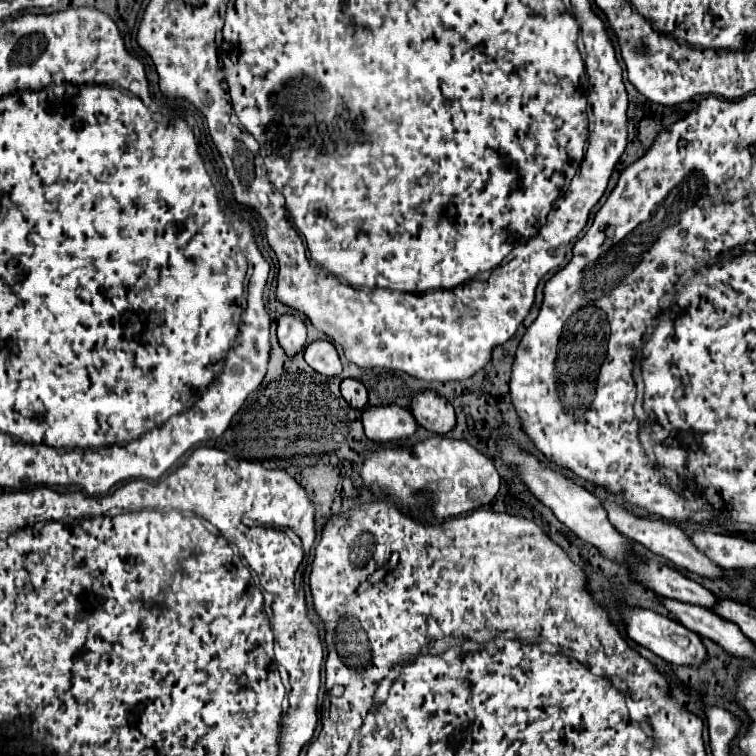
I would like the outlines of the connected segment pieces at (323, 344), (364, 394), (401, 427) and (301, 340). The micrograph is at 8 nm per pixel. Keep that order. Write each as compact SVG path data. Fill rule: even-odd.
M316 339L316 341L308 343L306 351L304 351L304 359L314 371L318 371L326 377L334 377L342 371L338 351L328 339Z
M344 379L340 391L342 397L348 401L348 405L354 409L362 409L368 403L368 391L358 379Z
M366 405L366 409L362 409L362 423L366 437L382 443L410 437L418 427L410 411L398 405Z
M286 313L278 319L278 341L288 355L296 355L306 345L306 319L300 313Z

